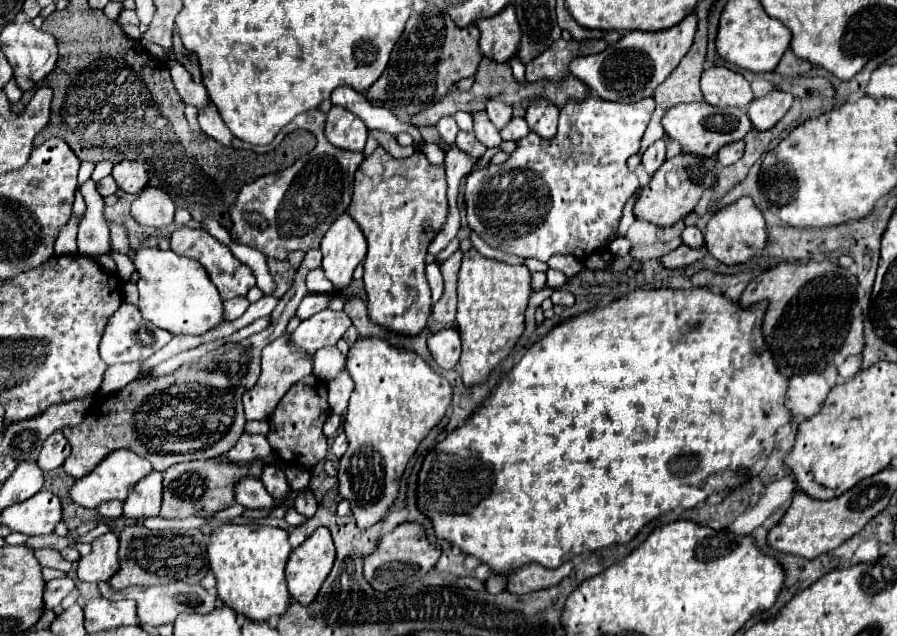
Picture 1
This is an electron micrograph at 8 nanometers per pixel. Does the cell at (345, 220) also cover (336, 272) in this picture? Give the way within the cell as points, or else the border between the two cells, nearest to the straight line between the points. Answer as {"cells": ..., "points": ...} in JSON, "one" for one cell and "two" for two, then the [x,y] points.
{"cells":"one","points":[[342,242]]}

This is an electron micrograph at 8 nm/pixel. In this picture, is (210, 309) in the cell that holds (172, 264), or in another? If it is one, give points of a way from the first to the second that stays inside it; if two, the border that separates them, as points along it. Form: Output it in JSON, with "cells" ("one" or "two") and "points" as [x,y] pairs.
{"cells":"one","points":[[203,308]]}

